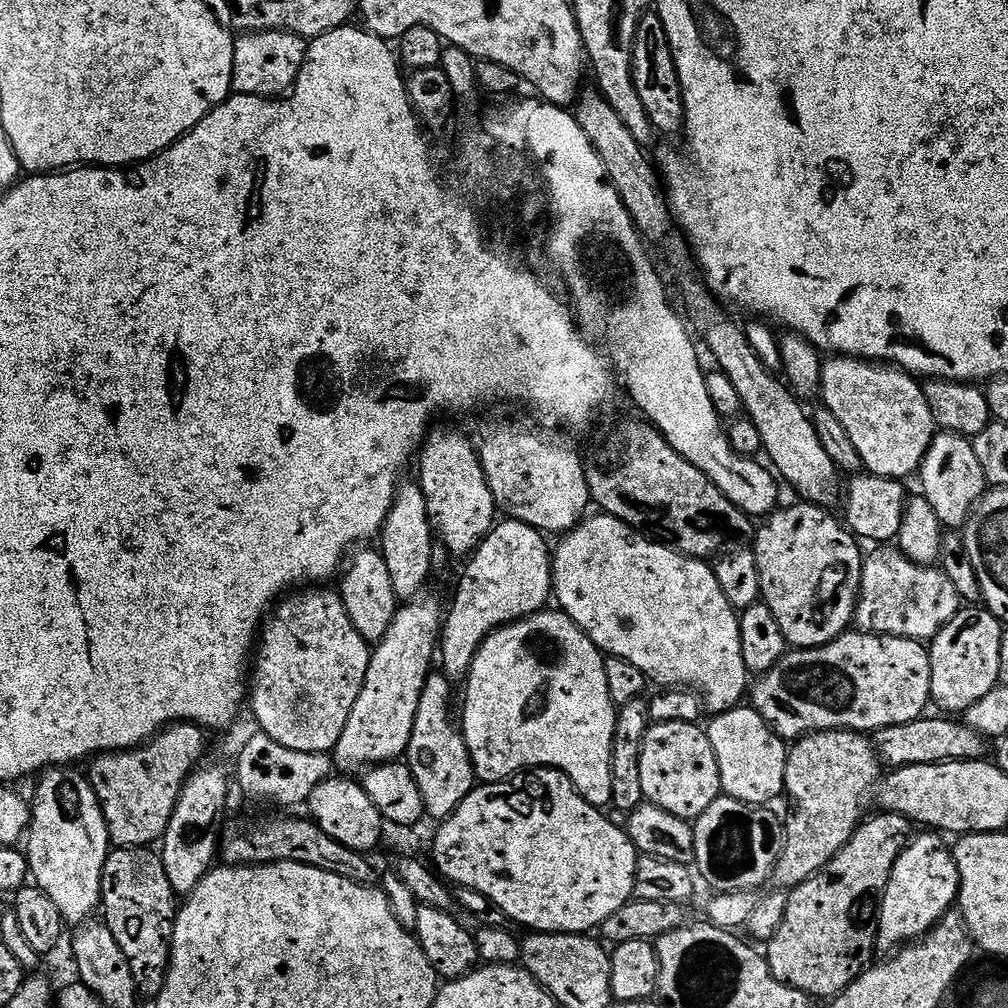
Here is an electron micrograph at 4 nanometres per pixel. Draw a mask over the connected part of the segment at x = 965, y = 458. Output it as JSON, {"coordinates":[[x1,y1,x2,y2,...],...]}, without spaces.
{"coordinates":[[937,431,931,437,928,453,918,469,918,481,924,489,922,495,934,506,934,514,938,514,941,525,945,529,963,529,968,523,972,509,980,503,986,491,986,479,982,463,975,453,971,439,965,438,958,432]]}

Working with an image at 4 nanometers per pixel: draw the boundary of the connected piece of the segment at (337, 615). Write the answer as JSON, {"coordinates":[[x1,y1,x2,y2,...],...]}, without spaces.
{"coordinates":[[328,586,317,587,320,588,317,592,304,592,301,596,296,596,293,600,286,601,277,610,276,621,264,632,264,641,260,644,260,657,256,660,256,673,252,676,252,716,260,723,259,731,263,735,271,738,274,742,278,742,290,750,319,752,321,754,332,750,336,743,339,742,340,735,344,733,346,722,358,702,358,694,362,694,362,690,364,689,366,670,370,666,373,653,369,641,364,640,362,634,358,634,358,630,354,626,354,622,350,618,350,614,344,605,344,597,340,595,339,591,332,589,331,592,330,589,324,587]]}

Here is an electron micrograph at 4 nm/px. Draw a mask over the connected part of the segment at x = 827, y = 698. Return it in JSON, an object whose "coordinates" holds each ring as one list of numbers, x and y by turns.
{"coordinates":[[848,630,815,648,789,651,769,672,751,685,750,706,770,725,773,732,792,742,813,730,820,730,831,716,840,716,856,707,864,716,888,716,898,724,917,722,930,702,932,662,930,652,921,641,901,636,881,636,875,632]]}

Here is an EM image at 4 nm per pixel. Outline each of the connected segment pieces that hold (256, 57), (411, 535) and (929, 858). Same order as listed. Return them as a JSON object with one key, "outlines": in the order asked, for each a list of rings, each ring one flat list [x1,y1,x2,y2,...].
{"outlines":[[[285,30,249,31,235,41,235,46,232,87,245,96,272,98,287,93,295,85,306,55,305,41]],[[412,482,412,485,393,502,392,509,390,507,387,509,382,525,383,536,384,561,387,562,387,570,396,587,397,597,415,597,421,591,419,588,427,582,429,574,432,574,434,570,432,567,434,530,419,483]],[[916,836,911,840,901,847,878,909,876,946,884,954,925,937,959,899,960,868,949,853,940,852,939,838]]]}

